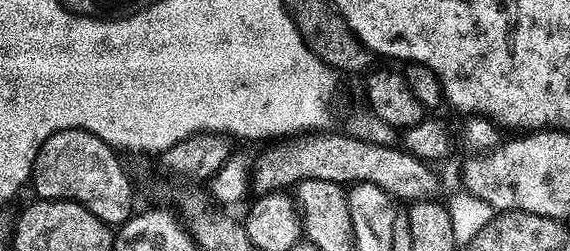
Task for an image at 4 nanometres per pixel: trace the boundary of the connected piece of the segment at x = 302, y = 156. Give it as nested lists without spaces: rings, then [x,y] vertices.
[[[326,130],[321,134],[316,134],[314,138],[302,138],[299,144],[294,144],[280,152],[274,152],[266,161],[263,162],[260,172],[256,174],[255,187],[259,193],[265,194],[275,190],[286,190],[291,186],[297,186],[301,180],[308,178],[324,178],[324,182],[336,182],[343,186],[353,186],[356,184],[375,184],[380,186],[389,196],[394,197],[395,201],[413,202],[416,200],[435,200],[439,199],[442,192],[442,180],[433,172],[431,165],[424,160],[418,160],[412,153],[403,151],[401,147],[389,148],[383,142],[372,140],[361,140],[355,136],[347,136],[341,131]]]

